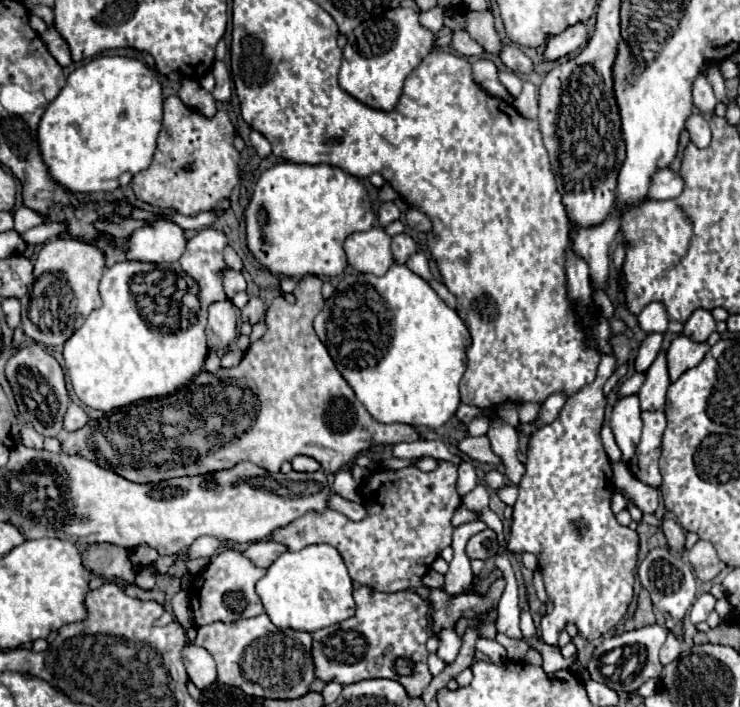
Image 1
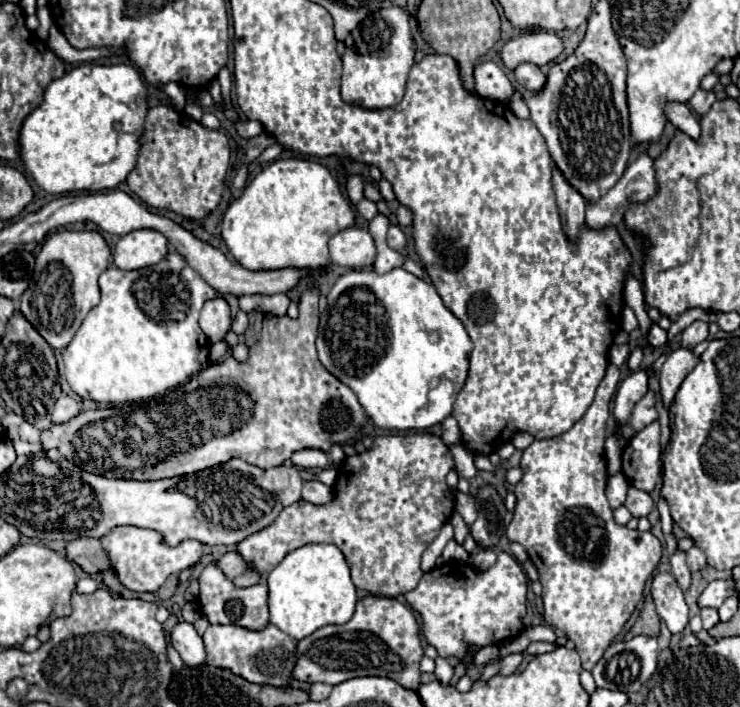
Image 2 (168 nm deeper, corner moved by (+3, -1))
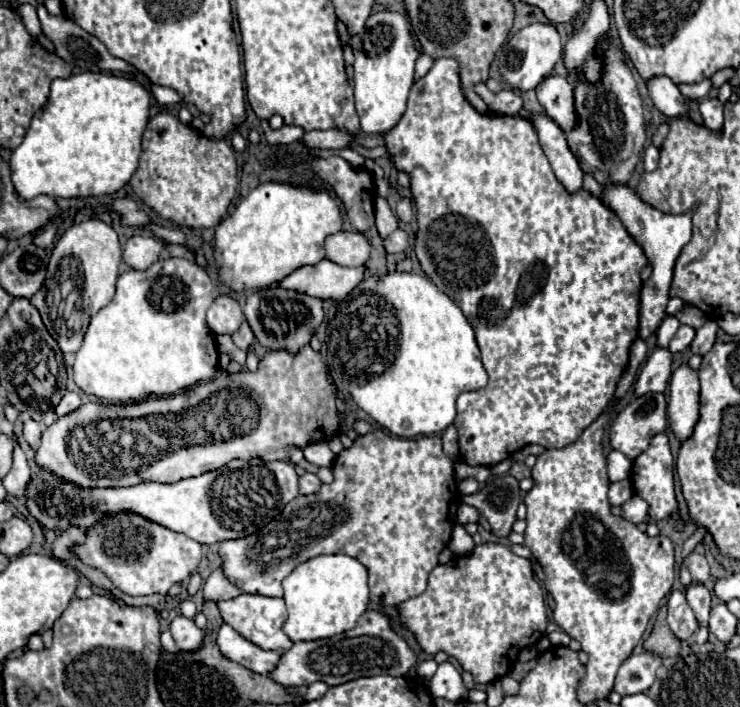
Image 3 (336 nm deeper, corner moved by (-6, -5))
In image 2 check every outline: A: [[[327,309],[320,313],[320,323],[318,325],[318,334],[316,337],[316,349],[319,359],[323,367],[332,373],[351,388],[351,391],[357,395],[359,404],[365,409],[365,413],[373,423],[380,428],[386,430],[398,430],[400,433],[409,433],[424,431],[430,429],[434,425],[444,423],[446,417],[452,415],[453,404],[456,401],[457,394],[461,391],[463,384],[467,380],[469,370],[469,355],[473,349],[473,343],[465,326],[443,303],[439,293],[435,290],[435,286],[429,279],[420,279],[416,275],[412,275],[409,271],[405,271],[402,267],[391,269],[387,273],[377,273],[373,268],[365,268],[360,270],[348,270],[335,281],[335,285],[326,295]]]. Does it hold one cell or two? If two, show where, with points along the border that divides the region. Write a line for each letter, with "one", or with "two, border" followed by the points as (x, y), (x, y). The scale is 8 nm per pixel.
A: one

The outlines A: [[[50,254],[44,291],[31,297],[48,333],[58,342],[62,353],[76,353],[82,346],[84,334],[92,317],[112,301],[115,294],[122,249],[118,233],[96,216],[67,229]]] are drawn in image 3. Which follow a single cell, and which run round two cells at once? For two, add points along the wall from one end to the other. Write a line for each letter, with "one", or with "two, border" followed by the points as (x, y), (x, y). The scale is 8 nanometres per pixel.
A: one

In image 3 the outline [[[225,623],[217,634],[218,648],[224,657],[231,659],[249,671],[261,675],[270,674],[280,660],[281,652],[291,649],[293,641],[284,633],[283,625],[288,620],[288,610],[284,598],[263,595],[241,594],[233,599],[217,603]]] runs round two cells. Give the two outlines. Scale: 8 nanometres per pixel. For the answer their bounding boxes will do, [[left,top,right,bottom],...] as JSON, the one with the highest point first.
[[217,594,293,652],[216,622,281,675]]

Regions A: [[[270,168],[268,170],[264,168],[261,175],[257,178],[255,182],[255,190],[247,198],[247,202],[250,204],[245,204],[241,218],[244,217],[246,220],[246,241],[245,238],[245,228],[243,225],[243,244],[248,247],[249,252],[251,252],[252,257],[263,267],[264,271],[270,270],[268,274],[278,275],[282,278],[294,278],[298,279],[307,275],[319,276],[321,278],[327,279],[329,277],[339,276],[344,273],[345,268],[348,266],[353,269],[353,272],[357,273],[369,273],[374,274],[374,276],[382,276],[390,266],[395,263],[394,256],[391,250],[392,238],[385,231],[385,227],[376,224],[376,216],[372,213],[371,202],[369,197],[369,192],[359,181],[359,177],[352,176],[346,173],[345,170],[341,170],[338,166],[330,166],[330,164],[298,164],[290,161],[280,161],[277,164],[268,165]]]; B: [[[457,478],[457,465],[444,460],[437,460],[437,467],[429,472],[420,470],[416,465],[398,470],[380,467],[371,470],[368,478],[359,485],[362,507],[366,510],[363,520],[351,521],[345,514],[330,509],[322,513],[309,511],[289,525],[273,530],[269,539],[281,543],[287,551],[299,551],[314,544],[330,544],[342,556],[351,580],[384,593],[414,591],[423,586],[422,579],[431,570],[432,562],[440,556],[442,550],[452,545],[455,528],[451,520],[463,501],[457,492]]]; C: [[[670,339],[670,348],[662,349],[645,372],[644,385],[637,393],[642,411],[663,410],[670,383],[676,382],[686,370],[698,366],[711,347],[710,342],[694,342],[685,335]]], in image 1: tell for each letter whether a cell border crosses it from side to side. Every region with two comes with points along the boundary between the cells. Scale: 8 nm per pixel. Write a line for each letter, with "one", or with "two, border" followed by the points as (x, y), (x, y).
A: two, border (375, 224), (368, 229), (353, 231), (343, 240), (343, 252), (349, 265)
B: one
C: two, border (665, 350), (665, 368), (671, 382)

